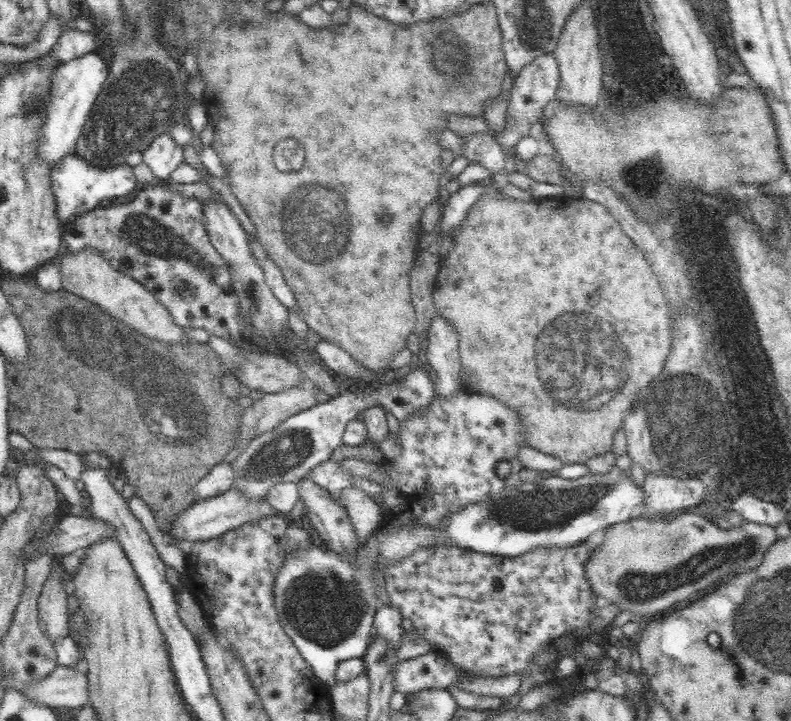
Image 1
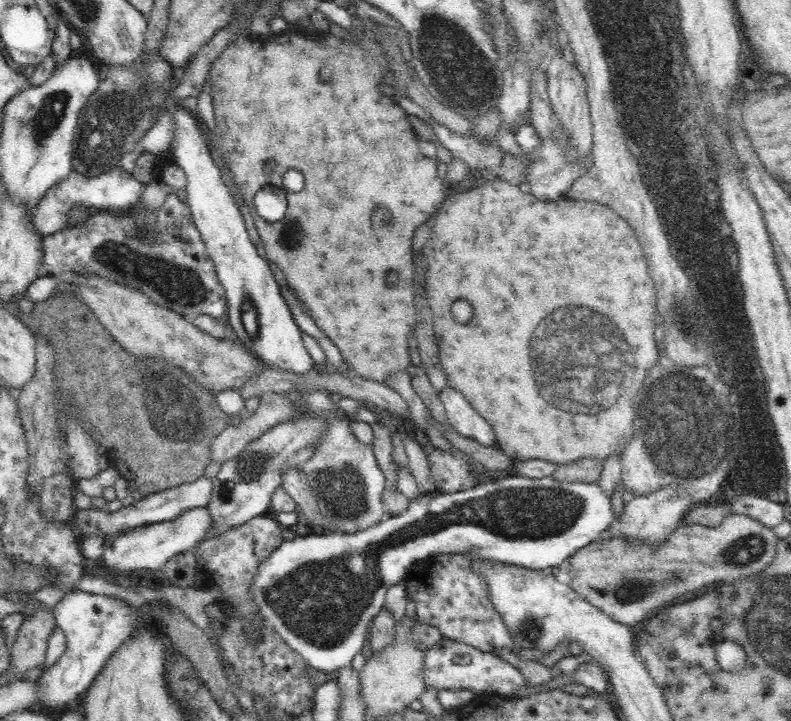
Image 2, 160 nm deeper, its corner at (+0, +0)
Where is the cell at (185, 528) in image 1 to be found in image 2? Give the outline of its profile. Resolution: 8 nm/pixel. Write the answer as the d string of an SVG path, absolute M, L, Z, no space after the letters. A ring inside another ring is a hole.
M206 506L182 512L174 520L123 530L105 540L101 565L110 570L117 570L120 574L132 574L134 577L144 572L154 572L161 569L169 558L179 552L194 549L209 528L211 528L211 514Z

